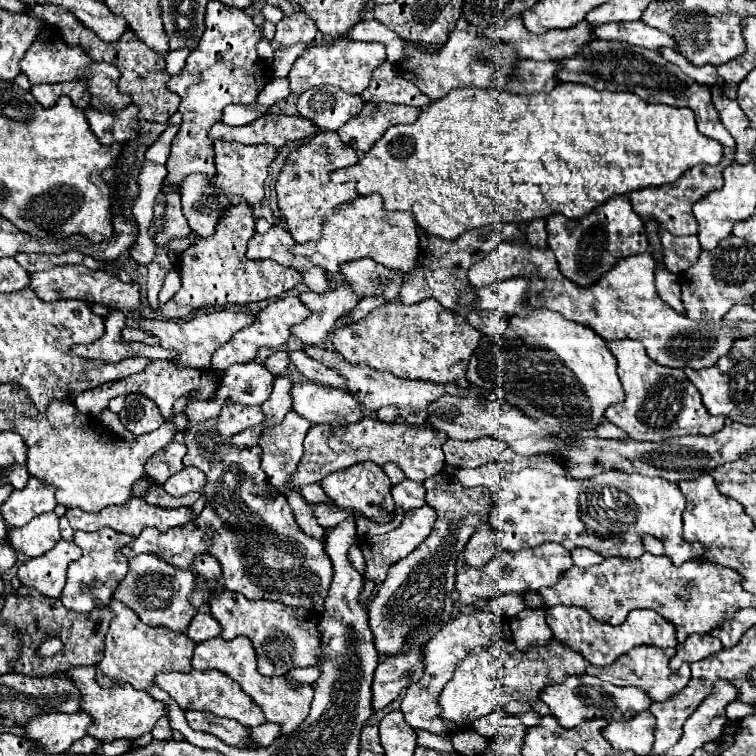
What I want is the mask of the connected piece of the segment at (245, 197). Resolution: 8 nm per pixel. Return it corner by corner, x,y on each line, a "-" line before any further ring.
217,141
215,143
215,167
217,167
217,177
215,181
219,183
219,187
223,187
227,191
227,195
231,195
233,203
249,203
255,205
263,199
265,191
263,191
263,183
267,177
267,169
269,163
277,157
277,149
269,143
259,143
259,145
241,145
235,141

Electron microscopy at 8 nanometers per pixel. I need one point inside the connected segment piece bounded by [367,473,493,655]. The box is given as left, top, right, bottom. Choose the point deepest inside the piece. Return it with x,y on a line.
417,592

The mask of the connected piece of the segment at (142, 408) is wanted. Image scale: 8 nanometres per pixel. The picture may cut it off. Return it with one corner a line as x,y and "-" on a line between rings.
131,393
125,399
125,407
119,413
119,419
123,427
133,435
143,435
149,431
155,431
163,425
163,417
159,415
159,409
151,399

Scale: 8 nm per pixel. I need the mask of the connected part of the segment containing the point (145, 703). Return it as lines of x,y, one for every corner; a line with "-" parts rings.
71,667
65,671
65,677
75,683
81,695
81,711
91,715
93,723
87,729
87,735
109,743
115,739
137,739
143,733
151,731
159,717
163,715
163,703
155,701
145,691
135,691
133,687
115,687
115,689
103,689
95,683
95,667

